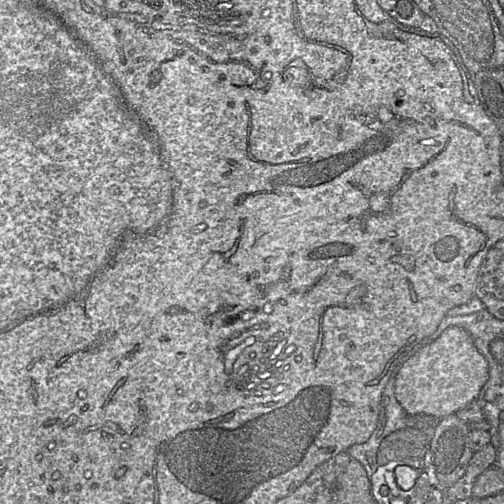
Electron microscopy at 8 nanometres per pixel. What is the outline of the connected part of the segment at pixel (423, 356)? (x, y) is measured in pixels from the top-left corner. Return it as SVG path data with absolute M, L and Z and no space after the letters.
M451 326L431 343L419 342L397 363L392 372L395 398L409 414L442 419L476 400L488 379L488 363L463 328Z

